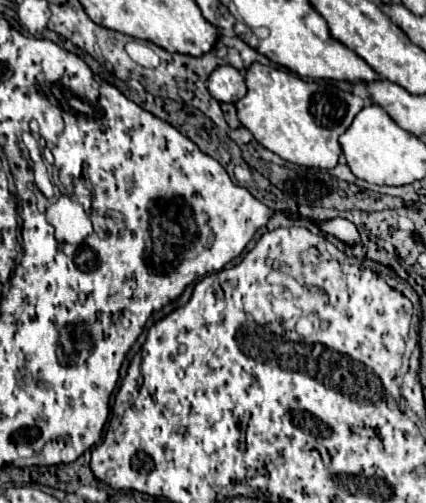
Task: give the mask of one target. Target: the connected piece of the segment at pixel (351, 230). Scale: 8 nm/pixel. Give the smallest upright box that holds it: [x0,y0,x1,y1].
[314,218,360,246]

